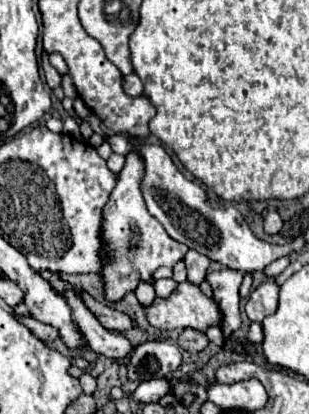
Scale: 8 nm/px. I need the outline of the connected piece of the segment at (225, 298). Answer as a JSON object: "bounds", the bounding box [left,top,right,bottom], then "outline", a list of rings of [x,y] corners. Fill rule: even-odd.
{"bounds":[207,269,243,345],"outline":[[[219,269],[219,271],[211,271],[207,275],[207,281],[213,287],[213,299],[217,301],[217,305],[223,311],[221,329],[223,329],[223,335],[229,345],[229,335],[241,325],[239,287],[243,281],[243,273],[235,271],[235,269]]]}

